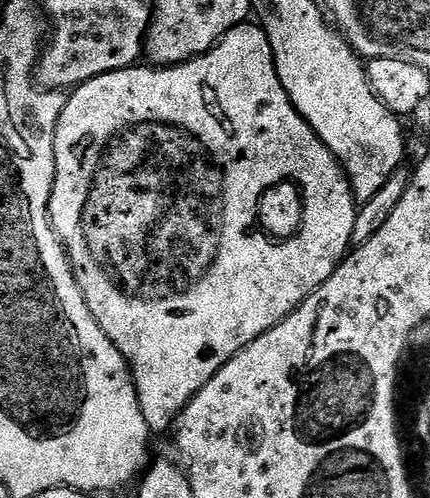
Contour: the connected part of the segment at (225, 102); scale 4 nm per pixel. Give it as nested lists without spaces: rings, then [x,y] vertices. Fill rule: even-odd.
[[[259,24],[235,25],[208,53],[204,53],[201,57],[193,57],[192,60],[185,61],[183,65],[140,68],[119,69],[113,73],[98,75],[86,82],[85,85],[78,85],[71,90],[70,96],[65,100],[62,115],[56,124],[56,134],[54,135],[56,178],[50,195],[48,213],[52,217],[54,231],[60,236],[60,241],[64,244],[64,250],[68,253],[68,262],[71,263],[76,276],[76,285],[86,299],[86,307],[90,307],[90,315],[94,315],[98,327],[102,327],[102,331],[106,331],[110,343],[114,343],[114,347],[118,347],[118,351],[126,359],[128,369],[132,373],[132,381],[136,385],[136,398],[142,407],[142,415],[146,419],[149,430],[156,434],[164,433],[167,429],[169,432],[175,426],[176,418],[188,406],[192,396],[198,391],[202,391],[202,387],[206,387],[206,383],[210,383],[210,379],[214,379],[217,371],[230,359],[234,359],[234,355],[238,355],[238,351],[242,351],[250,343],[254,343],[254,339],[258,339],[266,331],[270,331],[275,325],[282,323],[310,294],[318,291],[318,287],[322,287],[326,283],[326,279],[330,279],[330,275],[334,275],[334,271],[340,266],[340,262],[350,252],[358,202],[355,195],[352,194],[352,185],[348,182],[348,174],[344,172],[344,166],[322,143],[322,139],[318,139],[318,135],[308,126],[304,116],[292,106],[292,100],[288,98],[282,87],[282,79],[278,79],[270,39],[265,35]]]

